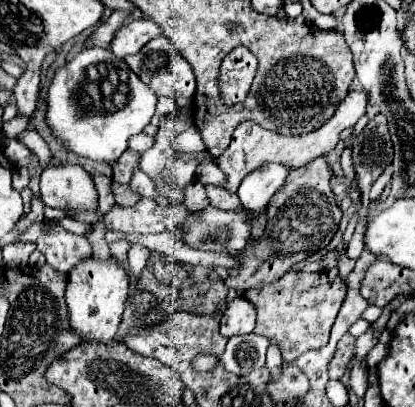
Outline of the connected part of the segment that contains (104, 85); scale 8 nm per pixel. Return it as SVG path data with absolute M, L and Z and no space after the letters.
M83 49L59 67L47 89L47 127L67 151L95 163L111 165L127 149L127 141L141 133L155 113L157 97L143 81L107 49Z

